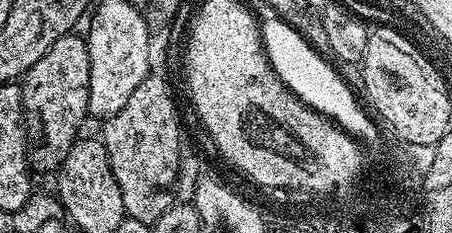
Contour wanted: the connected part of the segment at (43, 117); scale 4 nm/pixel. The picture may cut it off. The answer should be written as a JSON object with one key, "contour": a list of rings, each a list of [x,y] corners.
{"contour":[[[73,32],[62,36],[62,40],[54,40],[54,44],[50,44],[50,48],[46,52],[46,56],[42,56],[42,60],[38,60],[38,64],[34,64],[34,68],[30,68],[22,79],[22,89],[24,92],[24,122],[28,126],[28,160],[33,171],[40,170],[59,171],[60,166],[66,160],[66,156],[70,152],[70,148],[76,143],[78,135],[81,133],[80,125],[83,124],[84,118],[89,117],[88,97],[90,96],[90,52],[88,51],[87,41],[83,37],[79,38],[79,33]]]}

